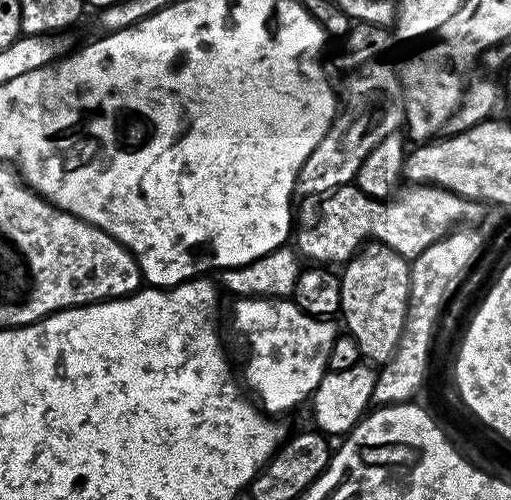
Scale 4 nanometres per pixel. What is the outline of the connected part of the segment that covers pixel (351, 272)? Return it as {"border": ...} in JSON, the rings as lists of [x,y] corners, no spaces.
{"border":[[[391,250],[380,251],[384,252],[368,252],[365,256],[353,255],[352,259],[343,265],[344,272],[342,271],[340,276],[340,312],[348,323],[347,331],[360,347],[361,357],[368,362],[383,362],[392,357],[404,330],[404,317],[408,315],[409,261]]]}

